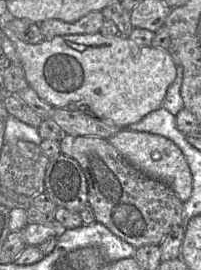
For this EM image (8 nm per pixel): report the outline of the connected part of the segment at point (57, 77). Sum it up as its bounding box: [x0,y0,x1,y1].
[16,32,177,128]

